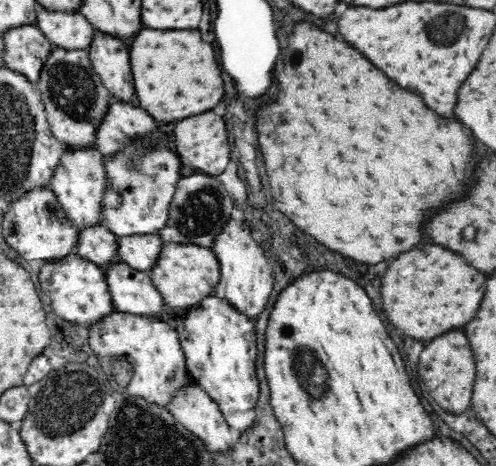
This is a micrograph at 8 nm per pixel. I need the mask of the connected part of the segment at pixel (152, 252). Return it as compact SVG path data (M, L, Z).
M138 232L118 236L116 250L118 257L126 261L132 268L148 271L153 268L154 260L158 258L162 242L157 232Z

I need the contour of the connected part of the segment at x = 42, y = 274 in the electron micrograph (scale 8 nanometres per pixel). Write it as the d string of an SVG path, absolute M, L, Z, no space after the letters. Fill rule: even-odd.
M75 251L53 260L42 260L42 268L38 270L42 291L50 297L54 312L68 322L78 322L86 327L114 310L104 275L99 264L79 256Z

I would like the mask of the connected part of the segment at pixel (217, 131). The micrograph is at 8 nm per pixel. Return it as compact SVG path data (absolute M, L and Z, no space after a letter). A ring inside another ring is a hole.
M212 110L180 120L174 128L174 142L176 142L176 150L180 152L183 165L188 164L189 171L200 172L202 170L206 172L206 175L216 177L220 172L224 172L230 160L230 144L228 144L228 136L224 130L224 120ZM192 166L196 170L192 170Z

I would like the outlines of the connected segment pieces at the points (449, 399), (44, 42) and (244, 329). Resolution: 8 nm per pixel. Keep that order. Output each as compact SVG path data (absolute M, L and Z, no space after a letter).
M450 330L442 336L430 340L430 344L420 350L420 364L418 372L424 376L424 384L440 407L449 412L463 412L470 404L474 380L476 380L476 362L470 350L466 336L460 330Z
M36 23L18 24L2 33L3 64L23 72L37 84L40 70L52 49L47 36Z
M217 293L186 308L177 318L174 330L185 354L187 370L218 401L229 427L246 430L255 422L258 398L255 319Z

